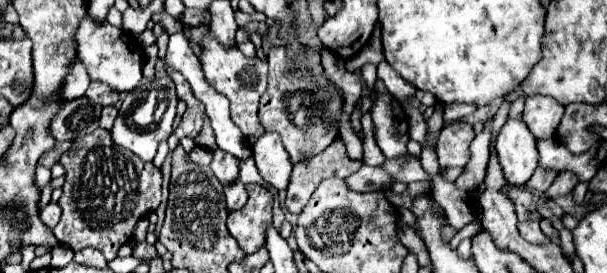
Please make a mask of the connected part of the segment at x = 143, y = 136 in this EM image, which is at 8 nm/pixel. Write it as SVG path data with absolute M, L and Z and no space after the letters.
M165 74L163 78L155 80L155 86L167 90L169 106L167 106L167 110L163 114L163 120L153 130L145 130L145 128L139 128L135 124L129 124L129 116L131 116L131 110L133 110L133 102L131 102L133 98L125 98L123 108L119 110L119 116L117 116L117 120L115 120L113 128L111 128L111 136L113 136L115 144L131 150L133 154L137 154L145 162L151 162L155 152L157 152L159 142L167 140L173 134L173 120L175 120L175 114L177 114L175 112L177 94L175 94L173 80Z

